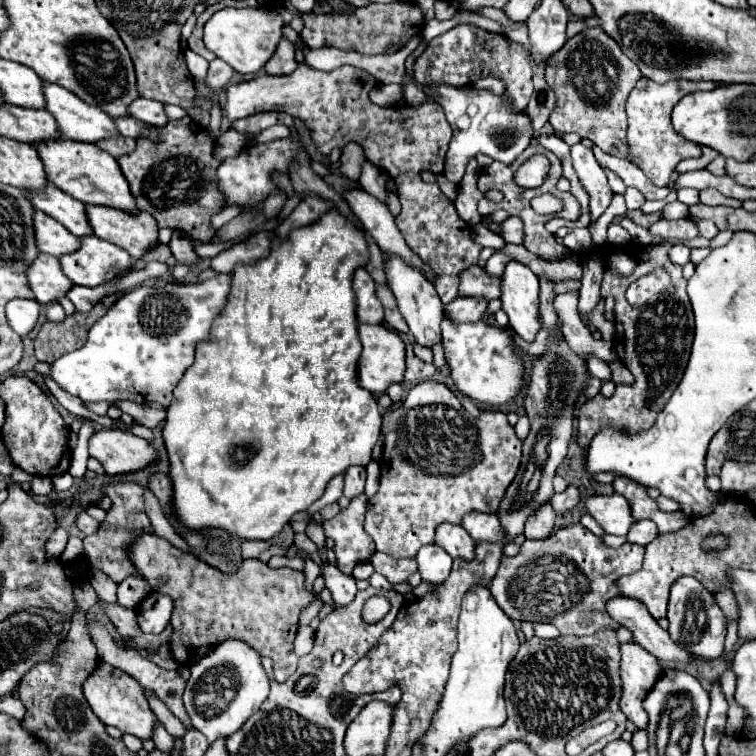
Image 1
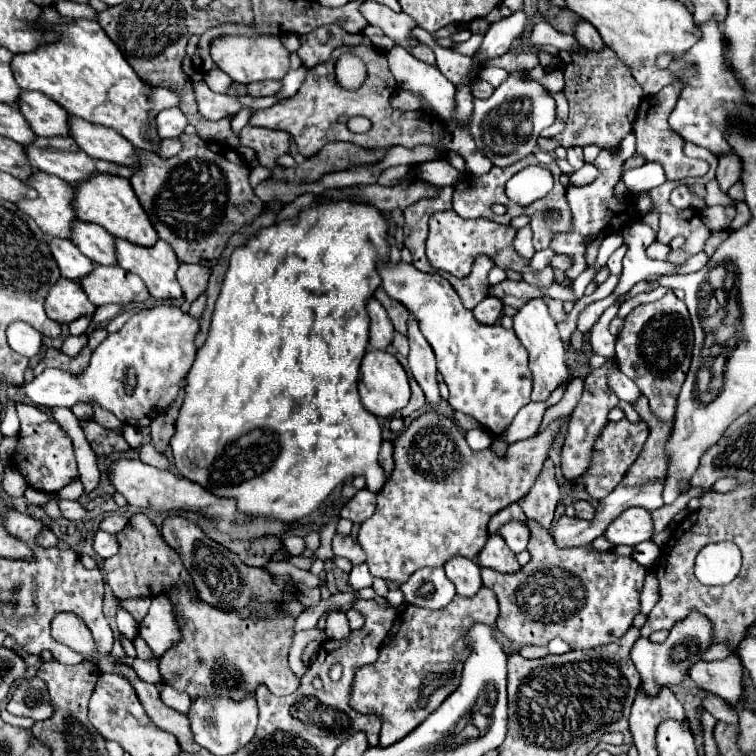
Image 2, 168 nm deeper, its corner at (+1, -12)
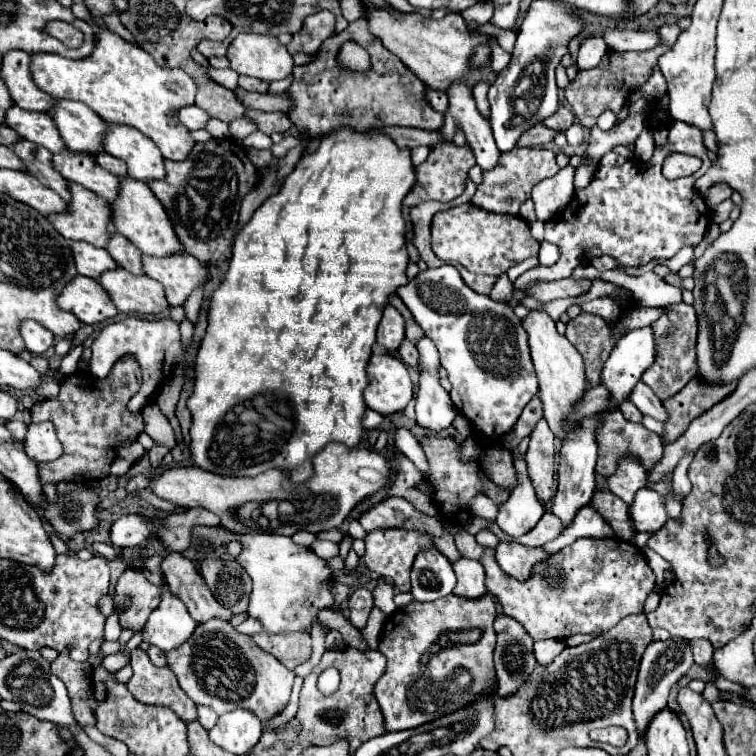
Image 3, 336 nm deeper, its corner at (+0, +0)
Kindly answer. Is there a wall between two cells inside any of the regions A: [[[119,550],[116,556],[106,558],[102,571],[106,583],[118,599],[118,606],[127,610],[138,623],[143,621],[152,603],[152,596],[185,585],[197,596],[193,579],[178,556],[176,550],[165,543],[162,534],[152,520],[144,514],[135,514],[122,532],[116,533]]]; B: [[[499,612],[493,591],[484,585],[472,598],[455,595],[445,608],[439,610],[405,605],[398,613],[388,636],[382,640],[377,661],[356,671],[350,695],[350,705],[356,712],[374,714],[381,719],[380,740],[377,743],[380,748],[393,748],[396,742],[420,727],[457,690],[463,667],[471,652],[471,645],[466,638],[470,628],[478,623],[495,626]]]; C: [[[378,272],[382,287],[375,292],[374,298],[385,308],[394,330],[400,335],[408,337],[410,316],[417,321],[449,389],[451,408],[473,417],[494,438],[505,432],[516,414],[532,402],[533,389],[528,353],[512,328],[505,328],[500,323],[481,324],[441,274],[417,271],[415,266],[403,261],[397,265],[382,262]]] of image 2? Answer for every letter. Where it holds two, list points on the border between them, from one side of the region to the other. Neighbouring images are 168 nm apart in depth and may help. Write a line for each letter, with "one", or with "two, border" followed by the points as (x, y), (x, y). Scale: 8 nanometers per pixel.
A: two, border (151, 597), (120, 596), (117, 598)
B: one
C: two, border (381, 287), (396, 300), (410, 315)

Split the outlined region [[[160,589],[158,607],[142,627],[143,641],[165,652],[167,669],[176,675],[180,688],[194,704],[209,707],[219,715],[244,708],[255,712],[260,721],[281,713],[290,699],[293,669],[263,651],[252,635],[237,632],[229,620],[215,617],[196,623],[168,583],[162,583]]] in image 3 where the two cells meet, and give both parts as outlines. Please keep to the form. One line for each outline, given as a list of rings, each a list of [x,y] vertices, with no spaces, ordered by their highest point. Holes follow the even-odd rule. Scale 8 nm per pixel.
[[[162,583],[160,589],[158,607],[151,612],[141,633],[144,642],[168,652],[184,644],[194,633],[197,623],[168,583]]]
[[[215,617],[197,623],[194,633],[181,646],[165,652],[167,669],[176,675],[182,691],[194,704],[204,705],[215,714],[244,708],[255,712],[260,721],[275,717],[289,702],[295,672],[255,644],[252,635],[236,631],[229,620]]]

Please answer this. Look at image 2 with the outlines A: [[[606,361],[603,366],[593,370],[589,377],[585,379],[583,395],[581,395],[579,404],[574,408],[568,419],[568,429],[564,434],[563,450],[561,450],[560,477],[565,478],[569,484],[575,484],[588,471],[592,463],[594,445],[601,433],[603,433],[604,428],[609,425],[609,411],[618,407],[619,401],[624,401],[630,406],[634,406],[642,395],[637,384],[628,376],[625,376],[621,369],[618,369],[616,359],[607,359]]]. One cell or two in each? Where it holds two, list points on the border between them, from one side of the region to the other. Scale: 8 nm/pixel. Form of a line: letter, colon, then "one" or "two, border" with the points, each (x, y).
A: two, border (617, 367), (614, 367), (609, 372), (608, 381), (619, 400)

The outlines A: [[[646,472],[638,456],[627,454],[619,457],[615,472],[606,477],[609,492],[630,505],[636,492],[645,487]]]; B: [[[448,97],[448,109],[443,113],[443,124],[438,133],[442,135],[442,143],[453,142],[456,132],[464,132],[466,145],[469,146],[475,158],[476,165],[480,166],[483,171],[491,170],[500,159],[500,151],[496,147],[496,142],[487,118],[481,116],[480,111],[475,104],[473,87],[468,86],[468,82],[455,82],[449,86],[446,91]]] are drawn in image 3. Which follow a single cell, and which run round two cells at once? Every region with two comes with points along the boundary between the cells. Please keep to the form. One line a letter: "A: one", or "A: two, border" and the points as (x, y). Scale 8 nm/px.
A: one
B: one

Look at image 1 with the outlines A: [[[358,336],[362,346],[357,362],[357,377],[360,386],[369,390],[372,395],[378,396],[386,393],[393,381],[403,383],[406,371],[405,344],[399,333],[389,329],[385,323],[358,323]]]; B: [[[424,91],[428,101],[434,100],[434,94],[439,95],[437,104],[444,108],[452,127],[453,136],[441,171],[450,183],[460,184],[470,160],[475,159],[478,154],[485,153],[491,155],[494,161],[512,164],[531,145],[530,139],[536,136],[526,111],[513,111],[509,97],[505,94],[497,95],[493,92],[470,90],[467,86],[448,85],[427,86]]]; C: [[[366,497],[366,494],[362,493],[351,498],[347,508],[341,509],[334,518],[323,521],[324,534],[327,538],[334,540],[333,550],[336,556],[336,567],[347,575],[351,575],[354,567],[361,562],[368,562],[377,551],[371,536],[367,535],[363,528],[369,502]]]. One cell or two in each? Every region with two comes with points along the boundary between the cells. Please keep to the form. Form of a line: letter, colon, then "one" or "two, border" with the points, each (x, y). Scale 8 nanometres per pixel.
A: one
B: one
C: one

